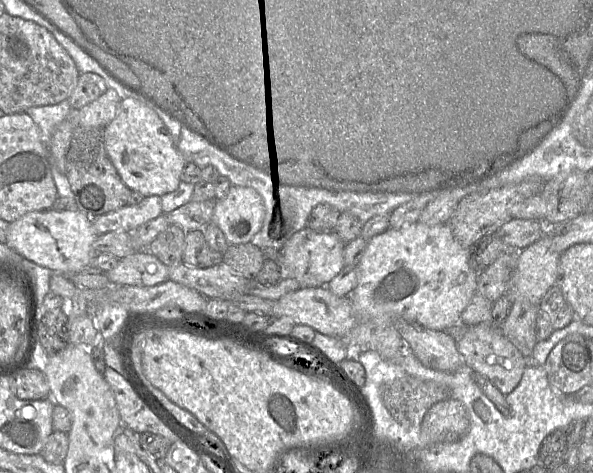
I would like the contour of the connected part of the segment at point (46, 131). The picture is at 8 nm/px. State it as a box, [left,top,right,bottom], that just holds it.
[24,100,72,148]

